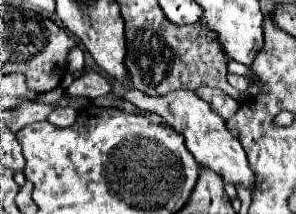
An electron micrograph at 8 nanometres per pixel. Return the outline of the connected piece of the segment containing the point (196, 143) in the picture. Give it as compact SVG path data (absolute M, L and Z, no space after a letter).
M129 90L123 99L129 100L139 110L161 116L165 120L165 124L169 124L173 130L177 130L179 134L185 136L185 146L195 156L195 160L201 166L211 168L217 174L221 174L225 182L235 184L235 186L243 184L249 190L255 186L255 174L251 172L251 168L247 164L243 146L239 144L237 138L231 136L231 132L225 126L225 120L219 114L215 114L211 110L211 106L203 98L199 98L193 90L177 90L177 92L169 92L165 96L147 96L145 92Z

